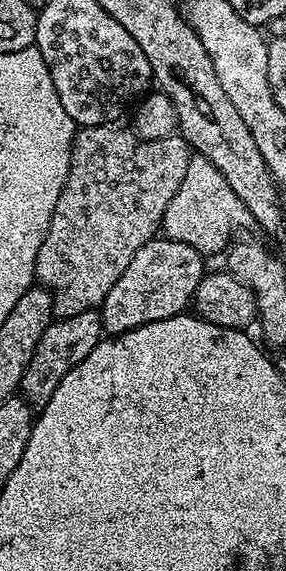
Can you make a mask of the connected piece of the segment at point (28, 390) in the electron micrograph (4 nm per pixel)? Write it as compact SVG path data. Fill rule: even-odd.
M96 310L78 312L78 316L56 318L42 332L42 340L38 340L38 348L34 348L34 356L30 356L30 364L26 364L26 372L20 381L19 393L25 402L33 408L43 408L50 404L50 396L54 396L54 388L62 384L66 372L70 372L90 352L94 352L101 338L105 337L104 325Z

